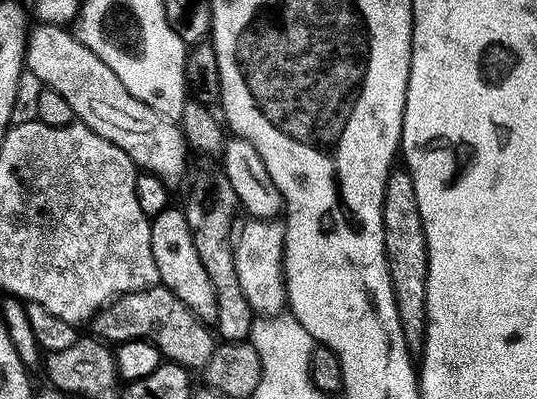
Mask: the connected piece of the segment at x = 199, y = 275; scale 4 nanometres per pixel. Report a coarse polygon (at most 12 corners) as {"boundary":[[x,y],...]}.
{"boundary":[[182,209],[150,219],[159,282],[214,324],[217,292]]}

